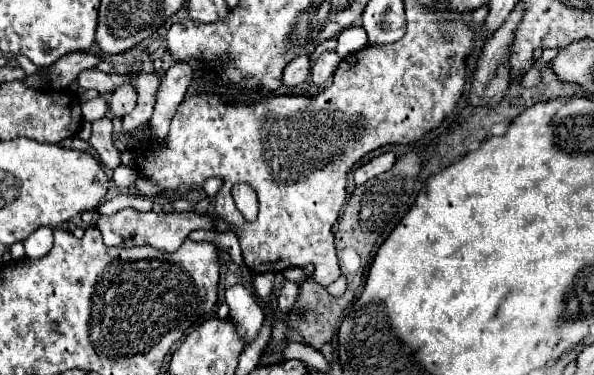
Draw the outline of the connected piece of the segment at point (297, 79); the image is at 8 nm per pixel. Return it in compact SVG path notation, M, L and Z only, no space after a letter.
M306 55L294 59L286 69L284 69L284 85L288 87L294 87L294 85L300 85L308 75L310 75L310 59Z

